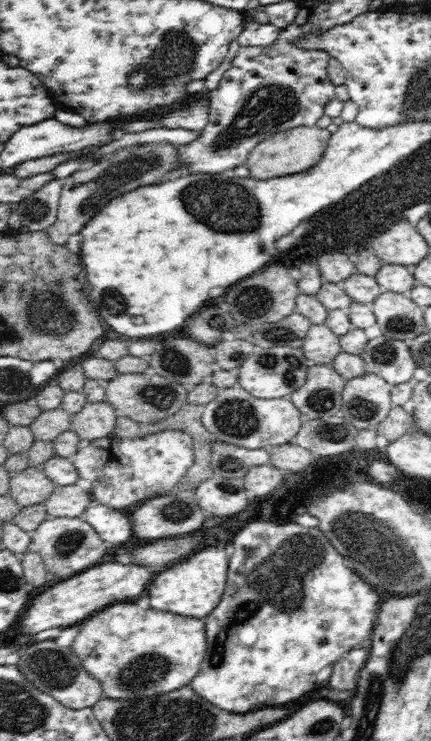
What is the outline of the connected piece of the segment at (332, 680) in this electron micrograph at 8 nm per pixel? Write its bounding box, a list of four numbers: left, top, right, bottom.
[326,648,368,690]

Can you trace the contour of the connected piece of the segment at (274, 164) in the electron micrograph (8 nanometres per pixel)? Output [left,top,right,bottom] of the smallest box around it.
[244,126,331,180]

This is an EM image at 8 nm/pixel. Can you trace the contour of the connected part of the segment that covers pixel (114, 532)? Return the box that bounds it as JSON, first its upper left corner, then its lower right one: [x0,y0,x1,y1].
[79,503,134,542]

